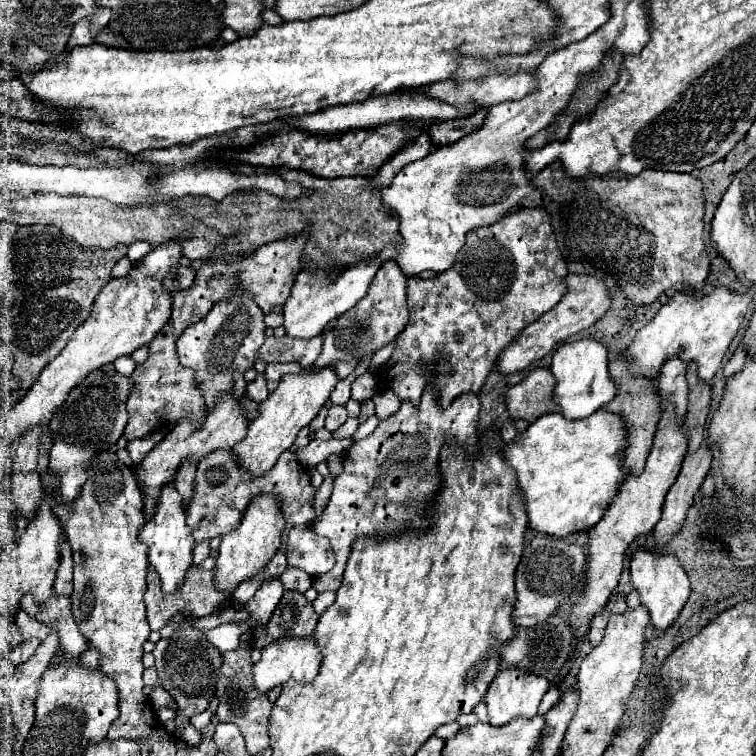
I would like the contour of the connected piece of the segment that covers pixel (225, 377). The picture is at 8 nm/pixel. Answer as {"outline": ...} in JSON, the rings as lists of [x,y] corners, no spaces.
{"outline":[[[236,291],[232,299],[214,303],[212,311],[204,319],[184,329],[184,333],[176,341],[178,357],[184,367],[196,371],[196,381],[204,393],[208,407],[214,405],[214,397],[218,395],[218,391],[232,389],[234,371],[244,373],[248,367],[254,365],[256,351],[266,339],[264,331],[264,313],[260,311],[260,307],[256,307],[256,301],[250,295],[244,295],[244,291]]]}

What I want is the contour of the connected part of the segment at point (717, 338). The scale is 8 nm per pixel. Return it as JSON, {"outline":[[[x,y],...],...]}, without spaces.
{"outline":[[[718,285],[710,295],[694,297],[686,293],[674,293],[668,303],[656,313],[656,317],[638,331],[636,339],[626,349],[628,357],[632,359],[630,371],[634,375],[646,375],[646,377],[658,377],[662,363],[678,355],[686,363],[696,361],[698,363],[698,377],[704,383],[710,383],[710,379],[716,375],[724,353],[728,351],[728,345],[736,337],[748,309],[750,309],[752,297],[736,293],[734,289],[728,289],[724,285]]]}

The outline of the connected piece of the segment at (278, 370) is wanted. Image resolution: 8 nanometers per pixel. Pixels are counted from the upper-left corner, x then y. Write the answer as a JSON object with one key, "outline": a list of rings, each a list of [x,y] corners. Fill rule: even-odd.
{"outline":[[[270,363],[266,365],[266,381],[268,381],[268,393],[272,393],[278,387],[278,381],[286,373],[298,373],[302,371],[298,363]]]}

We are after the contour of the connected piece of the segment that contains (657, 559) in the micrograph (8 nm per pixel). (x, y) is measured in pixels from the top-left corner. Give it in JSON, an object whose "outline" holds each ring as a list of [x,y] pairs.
{"outline":[[[638,549],[632,553],[630,577],[632,577],[634,589],[640,593],[642,605],[646,605],[650,611],[652,627],[656,627],[656,629],[670,627],[676,621],[678,613],[682,611],[682,607],[690,595],[690,581],[688,581],[688,575],[686,575],[682,563],[674,555]]]}

